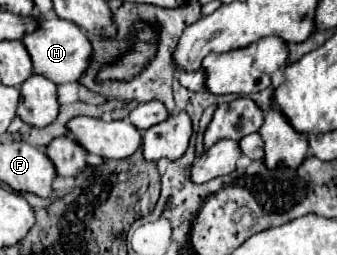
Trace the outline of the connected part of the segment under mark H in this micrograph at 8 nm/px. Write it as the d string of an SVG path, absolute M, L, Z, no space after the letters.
M44 18L44 22L48 22L48 26L44 26L44 30L36 30L36 34L28 34L28 38L24 38L24 46L30 52L32 64L34 64L34 72L42 74L46 78L50 78L56 84L66 84L66 82L78 82L86 68L92 62L94 50L90 44L90 38L74 24L62 18Z

